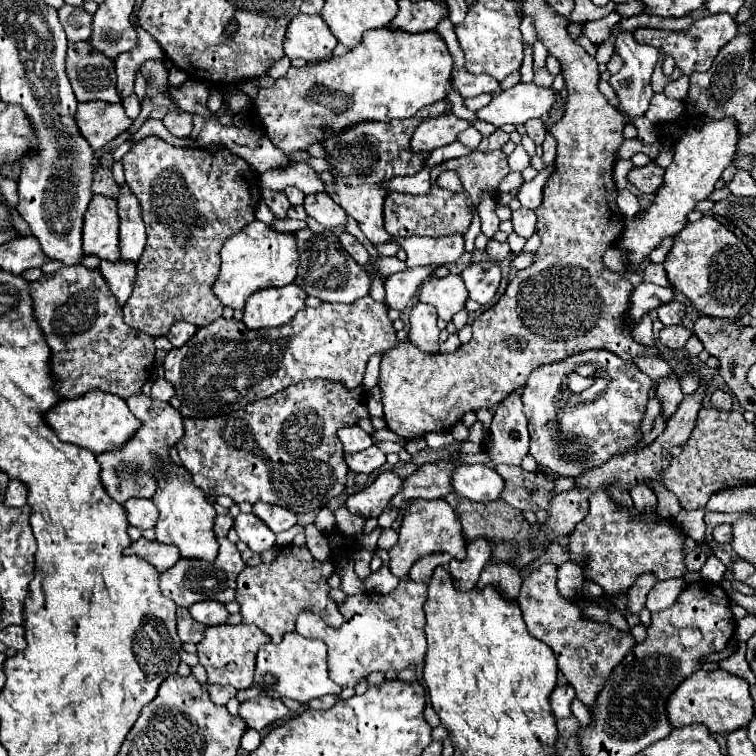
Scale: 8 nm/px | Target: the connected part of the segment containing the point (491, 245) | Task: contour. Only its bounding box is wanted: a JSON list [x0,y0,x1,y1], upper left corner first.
[487,239,511,261]

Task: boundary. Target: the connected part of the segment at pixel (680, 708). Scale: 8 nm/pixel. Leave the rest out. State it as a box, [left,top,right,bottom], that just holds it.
[667,669,755,733]

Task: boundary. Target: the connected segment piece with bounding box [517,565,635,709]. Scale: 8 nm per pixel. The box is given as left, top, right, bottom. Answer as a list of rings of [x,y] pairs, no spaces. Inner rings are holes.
[[[543,565],[541,569],[533,571],[523,581],[517,603],[523,611],[523,619],[527,623],[529,633],[553,649],[553,653],[559,661],[559,671],[575,687],[577,699],[583,701],[583,705],[587,709],[591,709],[599,691],[607,683],[607,677],[611,675],[611,671],[635,647],[635,639],[633,639],[633,635],[623,633],[617,627],[611,627],[607,623],[583,619],[581,609],[575,605],[575,601],[565,601],[559,597],[555,581],[557,581],[557,567]],[[579,647],[583,647],[587,651],[587,657],[579,657],[579,653],[577,653]]]

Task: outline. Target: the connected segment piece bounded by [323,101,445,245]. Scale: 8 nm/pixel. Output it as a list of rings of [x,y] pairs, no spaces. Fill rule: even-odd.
[[[445,101],[425,107],[421,117],[415,115],[415,119],[407,119],[403,123],[361,123],[359,127],[351,127],[339,135],[327,135],[327,143],[323,143],[323,147],[335,175],[335,183],[327,185],[327,193],[357,221],[359,229],[373,245],[389,243],[393,239],[383,227],[383,201],[387,191],[381,183],[395,175],[413,175],[423,167],[425,155],[411,155],[411,151],[403,151],[403,147],[407,147],[407,139],[411,139],[411,131],[415,131],[421,119],[431,119],[441,113],[445,113]]]

